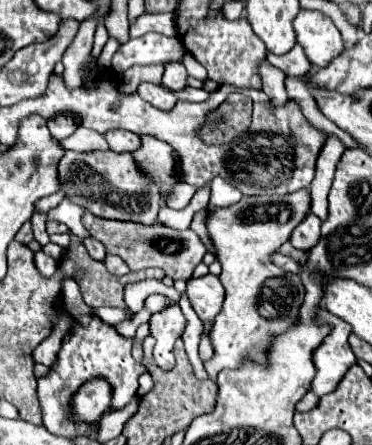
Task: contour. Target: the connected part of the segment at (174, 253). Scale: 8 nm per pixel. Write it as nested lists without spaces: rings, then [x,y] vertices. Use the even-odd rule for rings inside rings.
[[[85,214],[85,226],[89,226],[89,232],[93,234],[95,240],[105,244],[107,254],[121,256],[129,266],[129,270],[133,272],[143,268],[161,268],[173,280],[189,280],[195,266],[203,260],[207,252],[207,248],[193,230],[173,230],[161,224],[145,226],[135,222],[117,222],[97,218],[93,214]],[[125,242],[129,242],[129,250],[125,250]]]

